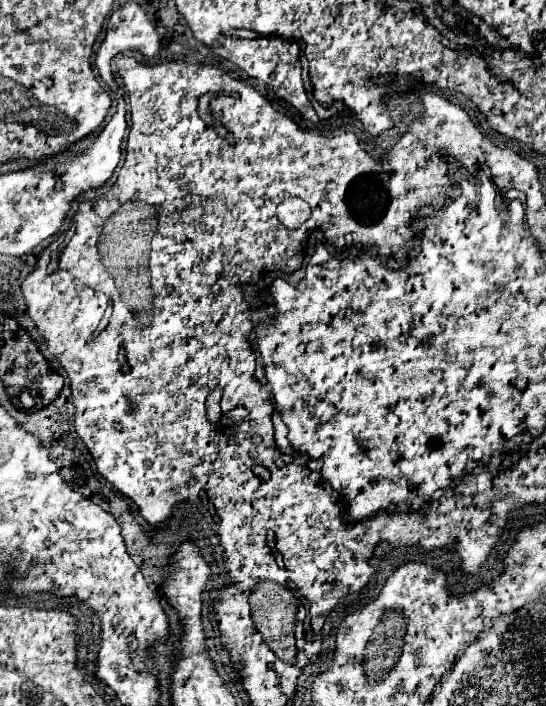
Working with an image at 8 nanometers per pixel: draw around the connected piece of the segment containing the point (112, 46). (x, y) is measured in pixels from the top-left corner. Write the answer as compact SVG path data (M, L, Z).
M127 2L125 6L121 6L117 12L111 14L109 22L107 22L107 30L105 30L105 38L101 42L101 48L97 50L97 58L95 64L99 68L99 76L108 85L112 91L116 91L114 75L111 74L111 58L117 56L119 52L127 52L127 50L137 50L147 58L153 58L159 54L161 48L161 40L155 30L155 26L149 22L147 14L143 12L143 8L137 2Z

